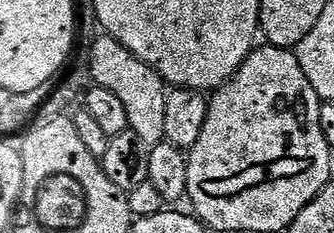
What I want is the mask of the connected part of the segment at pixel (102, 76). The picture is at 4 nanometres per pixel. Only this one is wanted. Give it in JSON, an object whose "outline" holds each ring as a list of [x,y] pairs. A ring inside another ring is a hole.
{"outline":[[[103,37],[92,47],[88,55],[86,66],[92,73],[92,82],[97,87],[110,89],[121,99],[122,106],[126,108],[128,130],[138,133],[148,147],[157,147],[164,142],[166,133],[166,101],[168,91],[164,78],[150,65],[146,65],[130,49],[126,49],[117,39]]]}

